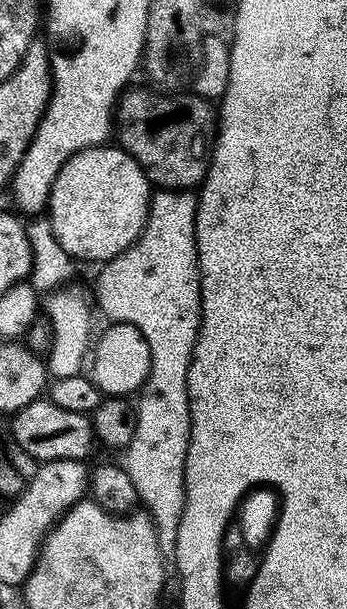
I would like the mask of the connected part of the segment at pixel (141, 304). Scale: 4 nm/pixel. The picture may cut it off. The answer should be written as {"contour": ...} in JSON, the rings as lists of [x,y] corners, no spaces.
{"contour":[[[156,189],[151,196],[151,207],[141,236],[128,250],[106,263],[100,269],[103,271],[100,272],[99,279],[93,283],[93,298],[98,309],[100,306],[111,322],[133,324],[133,328],[137,328],[137,332],[145,336],[145,344],[149,344],[151,367],[143,389],[137,394],[137,428],[125,451],[125,469],[129,480],[133,480],[139,502],[147,505],[144,506],[146,513],[151,515],[157,532],[157,544],[161,548],[163,561],[167,564],[175,561],[177,528],[181,524],[181,512],[185,508],[187,495],[185,456],[191,435],[191,401],[187,391],[187,377],[193,348],[199,338],[199,253],[195,243],[195,213],[198,203],[199,199],[194,193]]]}

